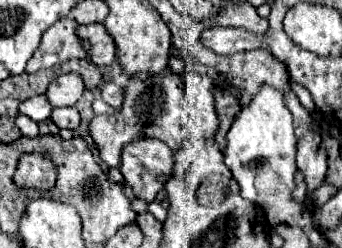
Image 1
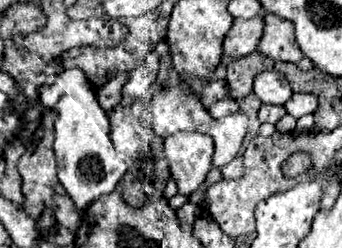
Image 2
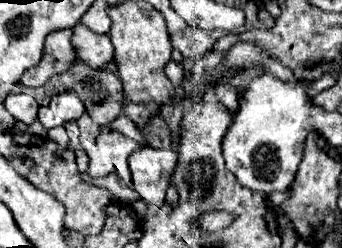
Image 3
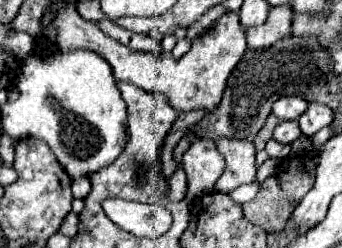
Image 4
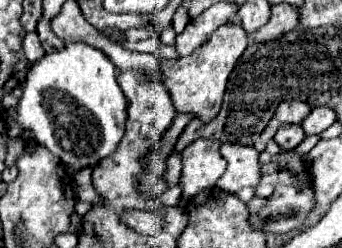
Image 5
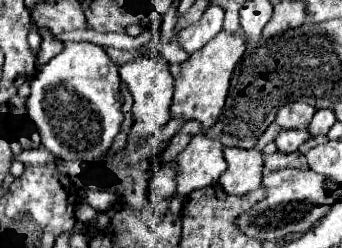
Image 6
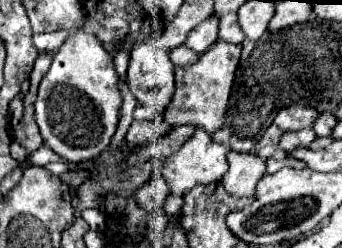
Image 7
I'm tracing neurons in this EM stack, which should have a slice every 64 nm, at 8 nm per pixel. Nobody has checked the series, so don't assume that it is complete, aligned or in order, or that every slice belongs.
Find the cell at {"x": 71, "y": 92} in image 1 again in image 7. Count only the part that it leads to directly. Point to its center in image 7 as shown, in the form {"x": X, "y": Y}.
{"x": 296, "y": 118}

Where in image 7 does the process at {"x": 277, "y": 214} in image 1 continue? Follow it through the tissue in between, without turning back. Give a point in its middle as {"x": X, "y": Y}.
{"x": 79, "y": 104}

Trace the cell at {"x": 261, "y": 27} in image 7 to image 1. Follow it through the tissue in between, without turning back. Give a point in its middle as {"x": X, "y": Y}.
{"x": 91, "y": 10}

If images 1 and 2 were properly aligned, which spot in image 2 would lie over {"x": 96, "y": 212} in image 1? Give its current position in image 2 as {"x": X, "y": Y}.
{"x": 237, "y": 205}

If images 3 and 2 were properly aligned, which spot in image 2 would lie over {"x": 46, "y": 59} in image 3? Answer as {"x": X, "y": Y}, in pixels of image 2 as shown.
{"x": 295, "y": 44}

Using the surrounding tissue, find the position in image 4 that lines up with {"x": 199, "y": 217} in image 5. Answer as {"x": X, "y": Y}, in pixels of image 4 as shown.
{"x": 199, "y": 217}

